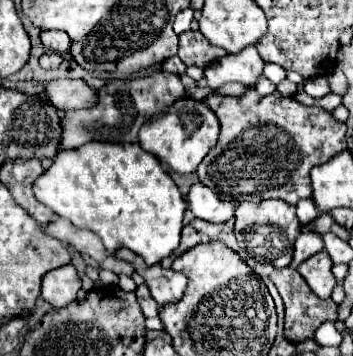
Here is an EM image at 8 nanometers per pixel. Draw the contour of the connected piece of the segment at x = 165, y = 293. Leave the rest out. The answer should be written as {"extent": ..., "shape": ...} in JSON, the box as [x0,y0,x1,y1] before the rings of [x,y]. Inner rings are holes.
{"extent":[115,248,187,306],"shape":[[[127,248],[117,250],[115,256],[117,256],[119,260],[131,262],[131,264],[135,266],[137,274],[143,276],[147,288],[151,290],[151,296],[157,300],[159,306],[169,304],[169,302],[179,302],[181,296],[185,294],[187,278],[181,276],[179,272],[163,270],[159,264],[147,266],[147,264],[141,260],[141,256],[137,256],[135,252],[131,252],[131,250],[127,250]]]}

